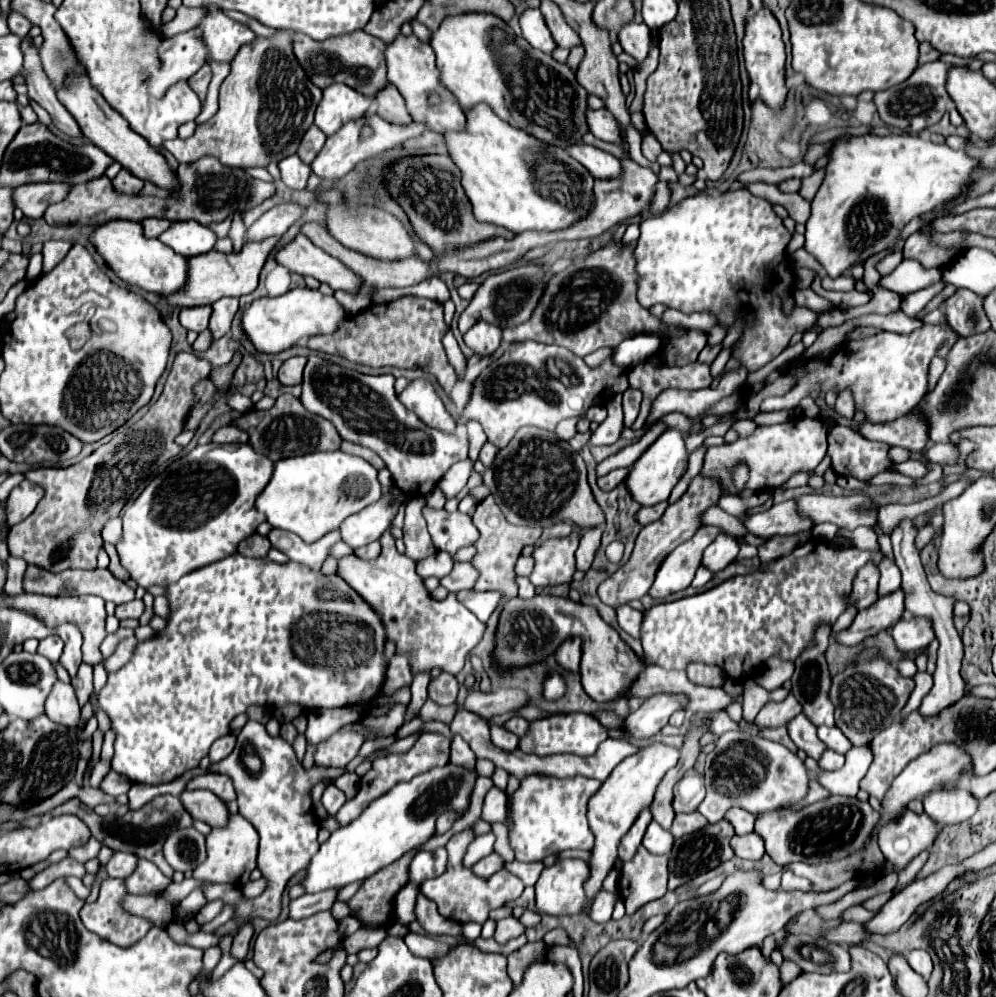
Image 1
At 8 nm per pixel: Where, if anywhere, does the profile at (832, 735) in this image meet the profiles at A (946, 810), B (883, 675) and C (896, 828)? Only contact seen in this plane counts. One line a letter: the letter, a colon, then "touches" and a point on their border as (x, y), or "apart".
A: apart
B: touches (844, 734)
C: apart

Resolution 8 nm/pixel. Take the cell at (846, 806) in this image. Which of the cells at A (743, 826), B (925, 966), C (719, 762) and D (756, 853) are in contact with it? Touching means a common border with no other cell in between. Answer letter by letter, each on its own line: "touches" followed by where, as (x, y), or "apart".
A: touches (753, 823)
B: apart
C: touches (772, 809)
D: touches (762, 838)

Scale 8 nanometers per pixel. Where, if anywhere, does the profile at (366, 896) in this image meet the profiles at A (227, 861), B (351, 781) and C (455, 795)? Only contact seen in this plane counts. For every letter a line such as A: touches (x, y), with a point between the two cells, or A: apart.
A: apart
B: apart
C: touches (390, 863)

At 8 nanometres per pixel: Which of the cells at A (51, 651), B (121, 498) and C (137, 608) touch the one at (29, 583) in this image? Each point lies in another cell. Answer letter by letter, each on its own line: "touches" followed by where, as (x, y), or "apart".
A: apart
B: touches (60, 571)
C: touches (125, 602)

